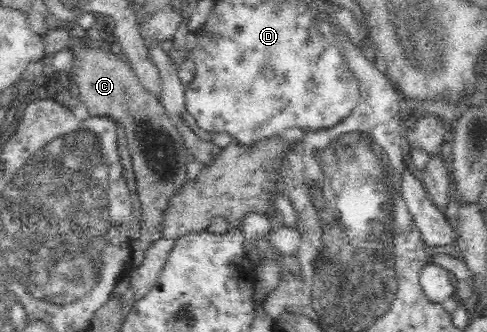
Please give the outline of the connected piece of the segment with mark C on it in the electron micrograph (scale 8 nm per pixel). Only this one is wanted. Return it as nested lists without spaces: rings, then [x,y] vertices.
[[[107,47],[100,50],[91,48],[76,48],[77,58],[73,62],[69,75],[73,77],[77,88],[79,88],[80,99],[86,108],[86,115],[106,116],[117,127],[122,127],[125,134],[125,147],[131,158],[133,175],[135,178],[137,197],[140,203],[140,234],[138,240],[133,239],[131,245],[131,255],[129,262],[134,267],[139,267],[144,262],[144,256],[148,248],[161,238],[160,219],[163,208],[167,205],[168,199],[176,189],[182,186],[187,174],[187,156],[189,153],[186,139],[175,125],[175,121],[168,115],[168,111],[161,104],[159,96],[150,91],[142,81],[140,76],[134,71],[132,64],[122,61],[118,57],[118,50]]]

